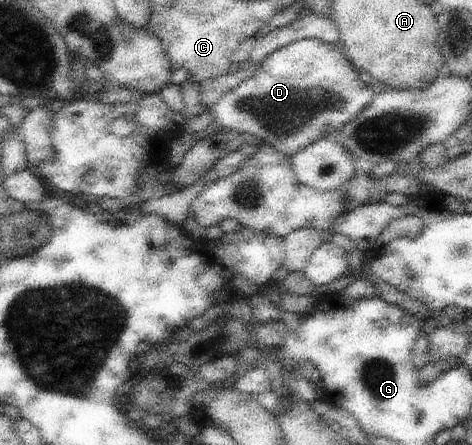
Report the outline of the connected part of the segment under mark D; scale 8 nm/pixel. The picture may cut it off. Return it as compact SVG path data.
M303 39L272 52L261 63L254 76L225 93L208 110L212 115L212 122L224 130L250 133L279 152L292 157L319 139L337 134L372 103L375 93L368 84L360 80L360 73L340 44L328 43L321 39Z

